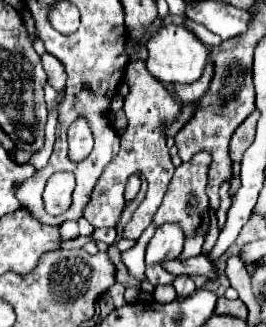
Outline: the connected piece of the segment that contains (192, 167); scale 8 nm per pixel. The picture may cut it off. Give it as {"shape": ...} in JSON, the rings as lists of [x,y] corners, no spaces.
{"shape":[[[202,149],[198,151],[188,163],[182,163],[168,187],[168,193],[164,197],[162,207],[158,209],[158,213],[154,215],[156,225],[164,225],[164,223],[180,223],[180,227],[184,227],[184,233],[190,235],[198,225],[200,225],[200,213],[208,207],[208,195],[206,195],[206,181],[208,181],[208,167],[210,167],[212,155],[210,151]]]}

